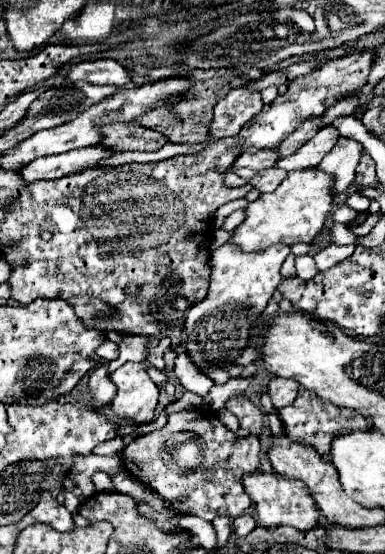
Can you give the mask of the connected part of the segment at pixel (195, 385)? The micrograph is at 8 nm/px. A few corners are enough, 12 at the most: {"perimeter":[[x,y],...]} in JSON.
{"perimeter":[[182,348],[174,376],[184,390],[206,398],[214,380],[200,374]]}

